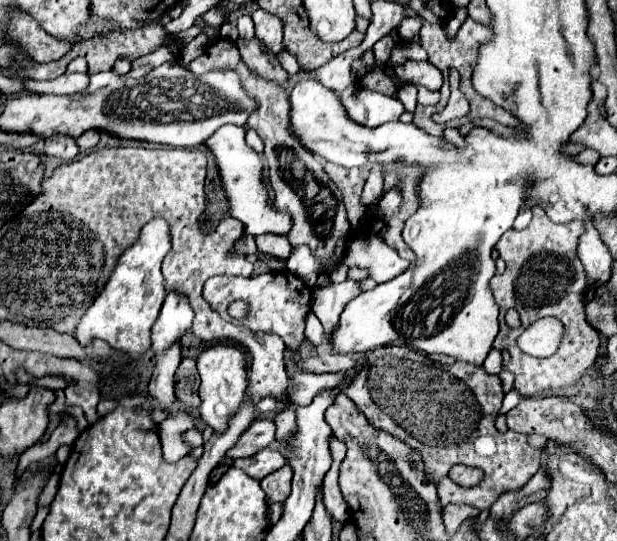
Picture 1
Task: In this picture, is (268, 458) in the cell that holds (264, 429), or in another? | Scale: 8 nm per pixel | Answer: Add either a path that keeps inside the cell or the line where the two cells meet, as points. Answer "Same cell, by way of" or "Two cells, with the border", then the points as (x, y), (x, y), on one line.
Two cells, with the border (231, 461), (233, 459), (238, 458), (249, 458), (250, 456), (253, 456), (254, 454), (261, 452), (264, 448), (276, 446)

